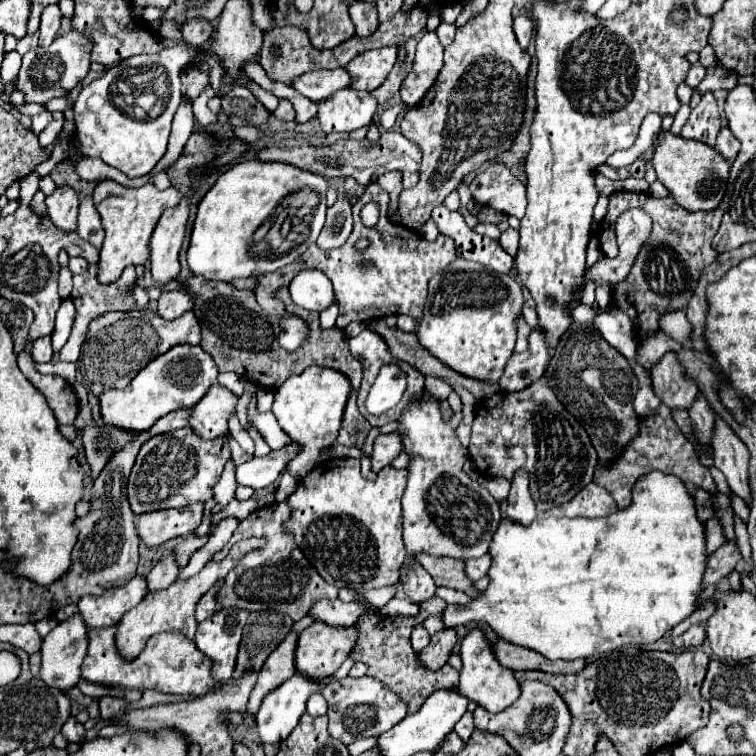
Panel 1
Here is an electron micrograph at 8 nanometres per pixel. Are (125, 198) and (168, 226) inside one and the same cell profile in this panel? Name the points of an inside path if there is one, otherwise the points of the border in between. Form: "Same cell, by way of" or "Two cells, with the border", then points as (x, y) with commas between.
Two cells, with the border (149, 260), (149, 239), (159, 219), (162, 218), (163, 213), (167, 209), (177, 207), (182, 198), (185, 197)

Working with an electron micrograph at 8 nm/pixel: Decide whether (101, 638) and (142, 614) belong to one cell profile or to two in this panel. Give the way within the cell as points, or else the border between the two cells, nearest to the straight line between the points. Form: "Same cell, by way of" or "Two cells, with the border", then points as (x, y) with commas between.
Two cells, with the border (118, 624), (115, 639), (116, 650), (119, 650), (122, 658), (129, 661), (139, 656), (139, 653), (143, 651), (147, 641), (153, 635), (179, 630)

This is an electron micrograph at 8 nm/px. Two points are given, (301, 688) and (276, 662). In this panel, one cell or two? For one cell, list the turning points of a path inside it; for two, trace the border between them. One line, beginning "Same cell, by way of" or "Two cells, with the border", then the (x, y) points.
Two cells, with the border (254, 717), (265, 695), (269, 691), (274, 691), (296, 672)

